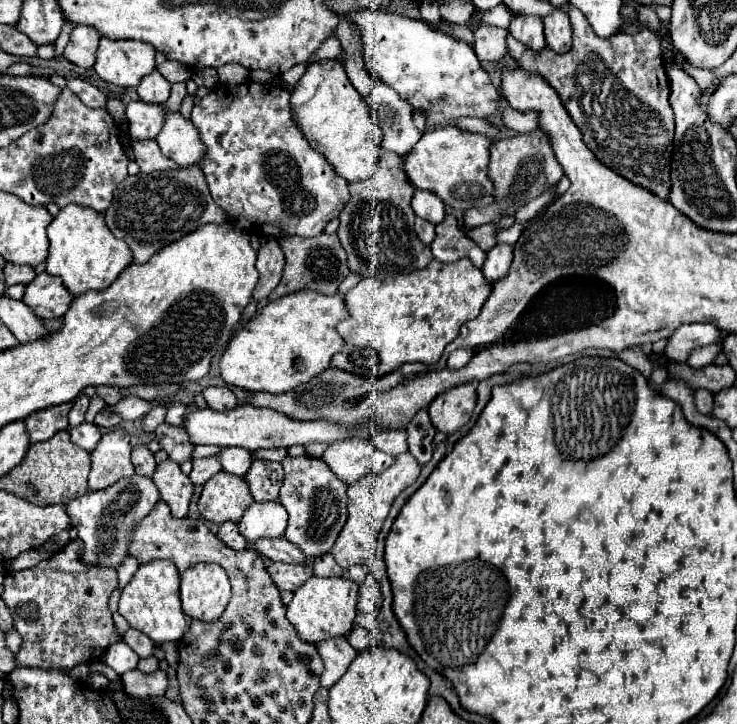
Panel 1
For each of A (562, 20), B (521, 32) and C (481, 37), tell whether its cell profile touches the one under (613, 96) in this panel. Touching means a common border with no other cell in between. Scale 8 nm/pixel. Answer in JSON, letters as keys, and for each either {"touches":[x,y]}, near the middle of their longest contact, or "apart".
{"A":{"touches":[572,36]},"B":{"touches":[523,42]},"C":{"touches":[506,44]}}

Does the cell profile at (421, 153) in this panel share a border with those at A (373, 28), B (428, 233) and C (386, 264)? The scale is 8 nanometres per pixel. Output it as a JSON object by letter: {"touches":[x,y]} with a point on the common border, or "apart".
{"A":{"touches":[440,127]},"B":"apart","C":{"touches":[406,174]}}

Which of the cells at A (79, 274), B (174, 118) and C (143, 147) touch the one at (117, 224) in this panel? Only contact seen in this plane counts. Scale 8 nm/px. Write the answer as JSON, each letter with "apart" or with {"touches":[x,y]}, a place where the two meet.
{"A":{"touches":[117,237]},"B":{"touches":[187,165]},"C":{"touches":[159,171]}}

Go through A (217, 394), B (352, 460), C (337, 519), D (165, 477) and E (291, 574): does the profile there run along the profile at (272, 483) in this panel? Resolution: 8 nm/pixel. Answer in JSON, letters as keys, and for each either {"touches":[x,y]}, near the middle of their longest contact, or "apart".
{"A":"apart","B":"apart","C":{"touches":[282,480]},"D":"apart","E":"apart"}

